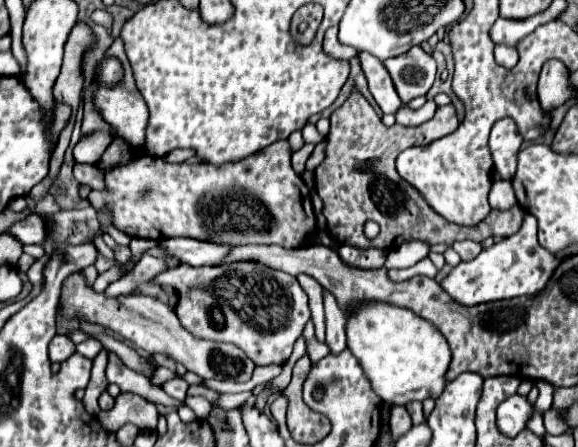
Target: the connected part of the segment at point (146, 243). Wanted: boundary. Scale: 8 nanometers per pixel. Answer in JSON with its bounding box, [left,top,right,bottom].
[130,238,158,258]

